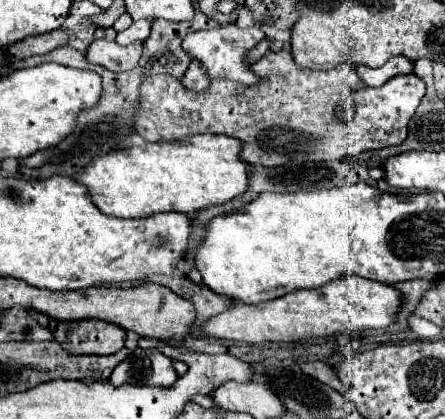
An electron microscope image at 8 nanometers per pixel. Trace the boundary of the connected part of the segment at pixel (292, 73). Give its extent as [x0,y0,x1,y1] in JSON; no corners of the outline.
[135,51,425,167]

